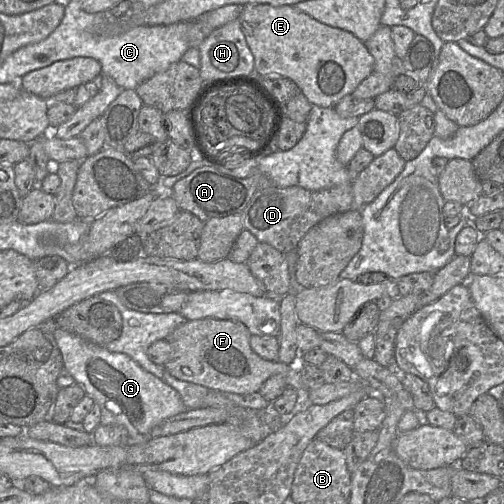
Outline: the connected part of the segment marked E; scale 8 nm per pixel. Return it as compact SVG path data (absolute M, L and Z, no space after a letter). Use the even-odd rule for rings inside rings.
M245 4L239 21L246 42L254 57L254 73L258 76L278 74L294 81L312 104L323 108L334 107L343 97L350 95L374 71L374 58L360 41L348 31L321 23L294 6Z

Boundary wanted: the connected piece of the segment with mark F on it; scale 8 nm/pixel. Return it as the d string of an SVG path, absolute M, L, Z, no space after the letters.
M213 318L185 321L168 338L173 353L164 368L178 380L210 390L234 394L257 393L273 375L281 375L286 379L290 366L258 356L250 347L251 336L249 329L238 321Z

